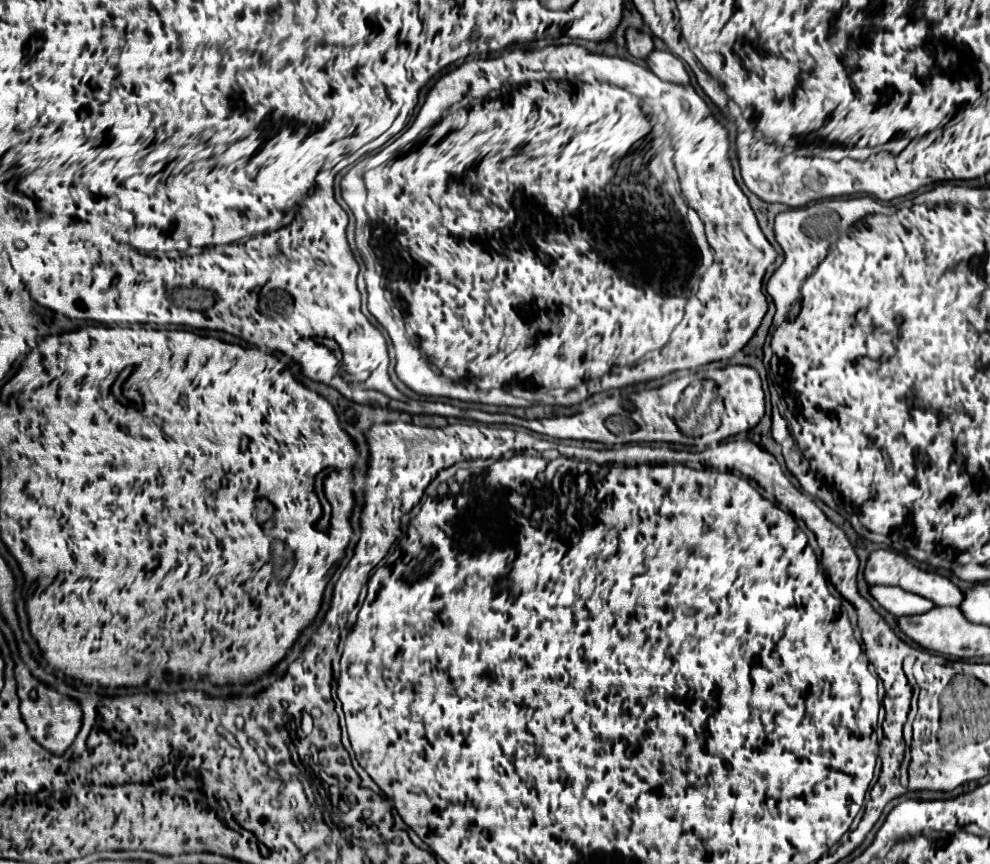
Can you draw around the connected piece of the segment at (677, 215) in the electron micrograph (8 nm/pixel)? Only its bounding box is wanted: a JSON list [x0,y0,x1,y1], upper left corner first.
[341,42,778,407]

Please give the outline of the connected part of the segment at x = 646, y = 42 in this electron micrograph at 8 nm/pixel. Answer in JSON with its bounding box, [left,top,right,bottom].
[624,29,654,59]

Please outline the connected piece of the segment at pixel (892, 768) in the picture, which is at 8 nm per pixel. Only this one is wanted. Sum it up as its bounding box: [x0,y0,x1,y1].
[864,753,902,815]

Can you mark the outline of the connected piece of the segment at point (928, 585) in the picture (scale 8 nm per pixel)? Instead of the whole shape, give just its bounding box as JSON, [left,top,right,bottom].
[864,549,964,607]

